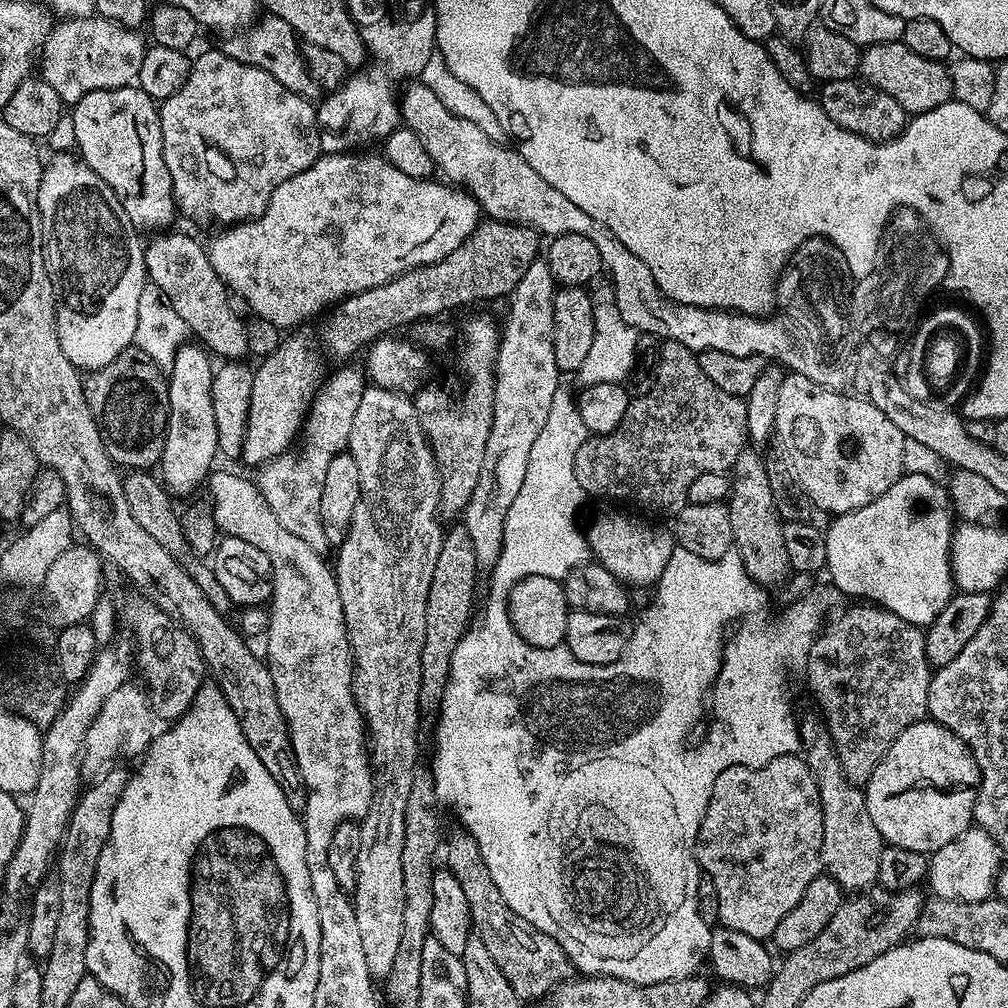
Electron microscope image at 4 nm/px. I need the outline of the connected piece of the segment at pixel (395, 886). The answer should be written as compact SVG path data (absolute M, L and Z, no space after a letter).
M375 386L365 387L362 400L354 410L354 422L350 425L350 438L348 439L348 453L354 458L358 466L358 506L354 506L354 518L350 522L350 530L346 538L338 546L340 552L334 560L334 571L338 582L338 594L342 598L342 614L346 618L346 634L352 647L352 691L356 693L356 705L364 716L366 729L366 743L372 765L372 801L370 810L359 821L362 834L362 847L358 849L358 882L354 893L352 909L358 914L358 931L362 937L362 947L366 957L366 966L370 969L373 981L383 982L394 966L394 958L398 951L402 935L402 842L406 838L406 802L410 799L410 782L415 774L420 756L420 675L422 674L422 646L426 642L426 598L430 594L430 578L434 578L434 565L438 562L438 550L442 550L445 529L440 528L440 475L436 469L432 447L428 444L426 434L418 422L415 403L403 392L391 392L385 388Z

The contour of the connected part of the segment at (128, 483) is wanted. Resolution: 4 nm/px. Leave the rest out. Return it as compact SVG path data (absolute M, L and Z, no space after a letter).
M132 470L123 477L123 490L126 500L130 504L130 512L137 520L138 526L145 530L146 534L152 535L161 547L165 548L166 554L170 554L176 564L182 566L190 578L197 583L198 588L208 601L214 606L214 610L228 614L233 611L232 599L222 590L222 582L214 574L211 565L197 555L189 542L186 541L184 528L181 526L179 515L174 512L170 502L171 495L164 487L163 483L153 474L146 470Z

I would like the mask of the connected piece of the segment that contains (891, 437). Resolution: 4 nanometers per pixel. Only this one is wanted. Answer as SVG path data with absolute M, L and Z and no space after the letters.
M799 374L785 375L782 390L778 390L778 414L775 435L780 436L779 447L792 465L792 474L803 495L813 500L824 512L839 514L853 512L862 506L870 506L874 498L886 494L898 478L905 475L904 444L906 438L885 412L878 410L868 400L844 396L835 387L818 386L812 377Z

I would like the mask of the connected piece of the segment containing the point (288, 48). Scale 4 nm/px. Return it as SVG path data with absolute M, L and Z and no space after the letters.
M264 14L251 26L229 35L225 40L228 41L222 45L222 51L232 60L250 66L258 66L262 70L274 74L274 78L278 78L278 82L282 82L282 86L286 86L286 90L294 90L294 94L298 94L304 100L316 102L321 99L322 89L306 66L301 41L290 26L290 22L271 14Z

